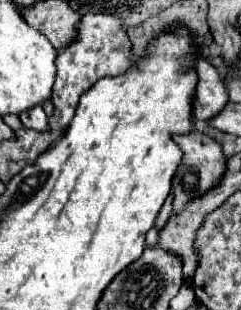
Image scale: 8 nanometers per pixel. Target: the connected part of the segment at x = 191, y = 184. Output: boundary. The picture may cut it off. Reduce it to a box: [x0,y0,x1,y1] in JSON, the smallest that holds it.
[173,128,225,214]

